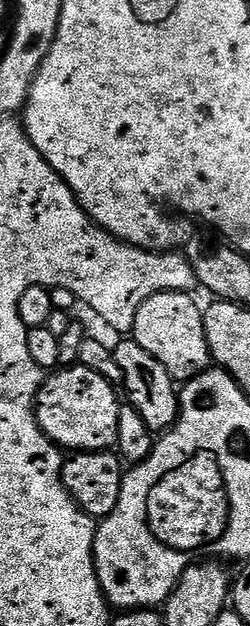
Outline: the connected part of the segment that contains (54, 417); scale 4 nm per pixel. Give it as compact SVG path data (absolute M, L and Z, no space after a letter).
M82 364L57 368L45 376L40 393L36 396L36 418L42 431L55 445L64 451L102 451L112 449L118 439L118 415L122 404L121 398L116 398L117 386L110 384L98 371L90 371L90 367Z

